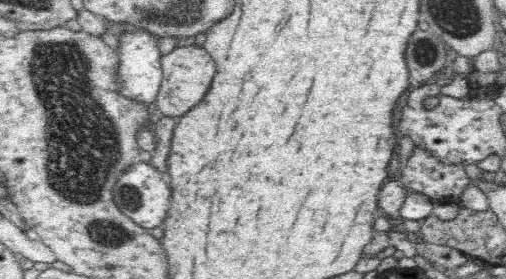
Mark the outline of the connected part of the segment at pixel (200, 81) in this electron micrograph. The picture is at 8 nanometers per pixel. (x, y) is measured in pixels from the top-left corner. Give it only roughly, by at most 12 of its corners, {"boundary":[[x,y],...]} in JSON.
{"boundary":[[196,44],[162,57],[155,106],[178,119],[203,99],[215,59]]}

